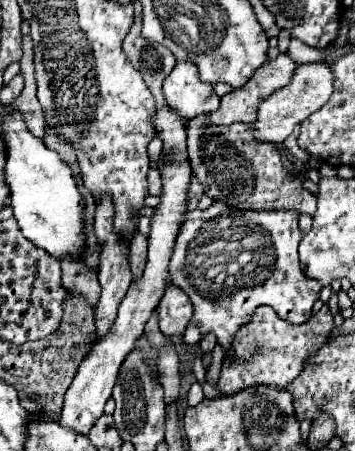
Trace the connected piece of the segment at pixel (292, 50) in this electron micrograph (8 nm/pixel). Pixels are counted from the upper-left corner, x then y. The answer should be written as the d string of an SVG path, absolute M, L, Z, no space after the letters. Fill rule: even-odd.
M291 39L291 43L289 43L289 55L293 57L295 63L303 65L303 63L313 63L313 61L323 61L329 55L329 51L311 49L305 43L301 43L299 39Z

